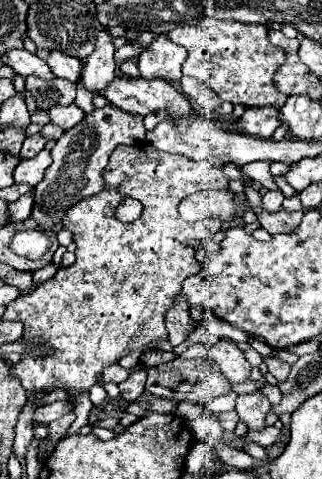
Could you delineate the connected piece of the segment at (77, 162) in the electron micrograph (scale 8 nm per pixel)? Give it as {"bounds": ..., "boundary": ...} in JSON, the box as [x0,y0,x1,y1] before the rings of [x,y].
{"bounds":[31,105,147,233],"boundary":[[[113,105],[95,109],[91,115],[85,115],[85,119],[73,127],[73,131],[65,131],[51,149],[53,161],[45,171],[45,177],[35,187],[31,219],[37,221],[37,227],[43,231],[59,233],[63,229],[63,217],[75,203],[105,189],[103,169],[109,161],[111,151],[117,145],[133,145],[145,141],[145,133],[147,131],[143,127],[143,117],[129,115],[127,111],[121,111]]]}

